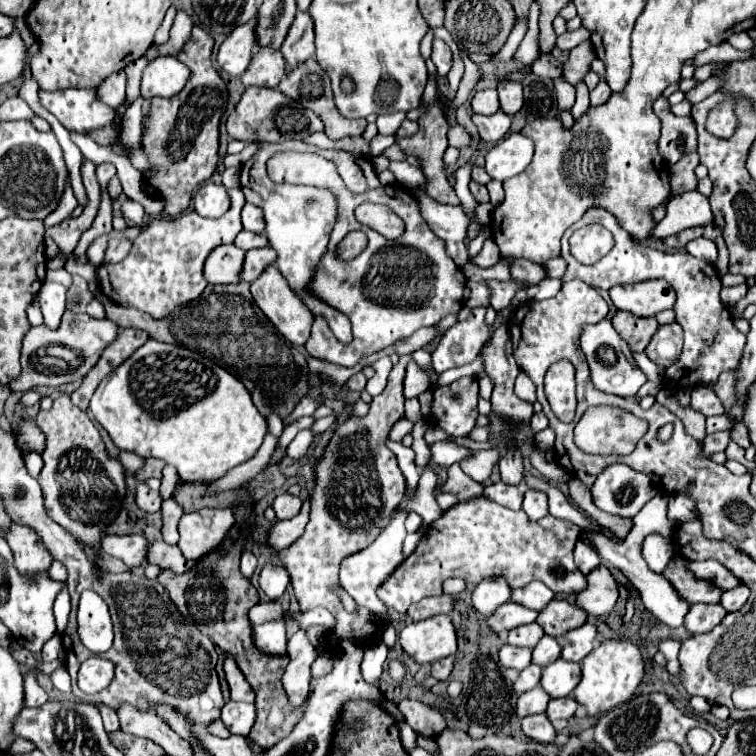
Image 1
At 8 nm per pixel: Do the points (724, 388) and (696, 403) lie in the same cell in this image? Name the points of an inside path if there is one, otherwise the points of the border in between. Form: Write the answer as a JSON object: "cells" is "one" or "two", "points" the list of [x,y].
{"cells":"two","points":[[714,388],[717,397],[721,399],[726,410]]}

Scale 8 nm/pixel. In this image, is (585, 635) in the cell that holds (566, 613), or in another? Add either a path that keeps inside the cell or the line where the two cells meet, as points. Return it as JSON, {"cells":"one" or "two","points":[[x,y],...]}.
{"cells":"two","points":[[558,638],[562,637],[565,633],[567,633],[567,631],[572,631],[577,627],[581,627],[581,625],[584,625],[586,622],[590,620]]}

